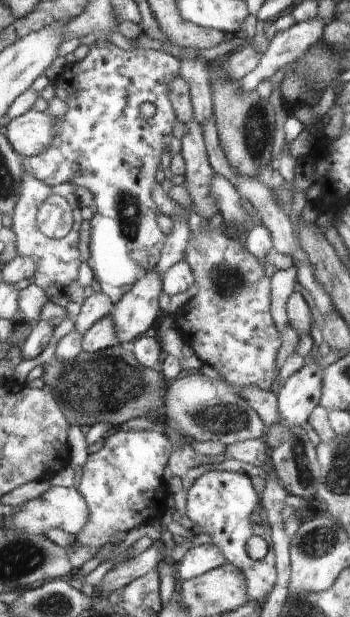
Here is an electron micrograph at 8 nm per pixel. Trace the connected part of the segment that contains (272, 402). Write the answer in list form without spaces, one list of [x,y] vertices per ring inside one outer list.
[[[253,385],[233,386],[233,388],[247,401],[249,406],[255,409],[267,428],[280,423],[276,391],[266,391],[260,386]]]

